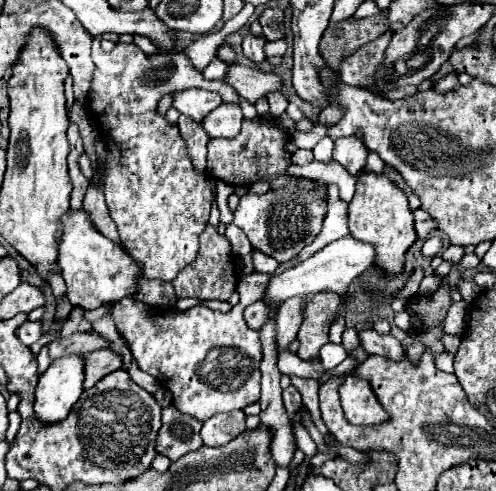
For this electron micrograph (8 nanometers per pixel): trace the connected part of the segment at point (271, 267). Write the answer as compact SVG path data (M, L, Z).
M256 252L252 254L252 260L254 260L254 270L256 272L274 272L278 268L278 262L272 260L270 256L264 256L262 252Z

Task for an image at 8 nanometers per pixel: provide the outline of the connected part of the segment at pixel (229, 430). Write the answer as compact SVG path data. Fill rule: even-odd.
M234 410L234 412L216 414L210 420L206 420L200 434L202 434L202 440L206 446L222 446L222 444L234 440L244 430L246 430L244 412Z

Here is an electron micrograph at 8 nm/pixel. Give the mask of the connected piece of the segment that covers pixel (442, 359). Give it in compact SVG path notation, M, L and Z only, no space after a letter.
M440 352L438 356L436 356L436 366L440 368L440 370L444 370L444 372L454 372L454 356L450 354L450 352Z

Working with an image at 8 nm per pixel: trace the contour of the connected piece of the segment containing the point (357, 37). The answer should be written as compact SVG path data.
M380 12L378 16L354 20L348 18L338 24L330 24L320 40L320 54L328 64L338 70L342 64L342 58L356 52L356 48L376 40L378 36L386 34L390 30L388 26L388 12Z

